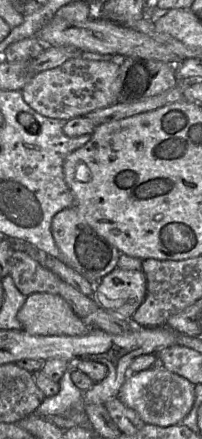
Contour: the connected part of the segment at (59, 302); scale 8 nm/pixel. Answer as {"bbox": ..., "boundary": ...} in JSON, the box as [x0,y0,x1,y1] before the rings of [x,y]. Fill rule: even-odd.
{"bbox":[17,292,88,335],"boundary":[[[37,292],[27,296],[17,313],[22,330],[31,335],[85,335],[88,327],[60,294]]]}

